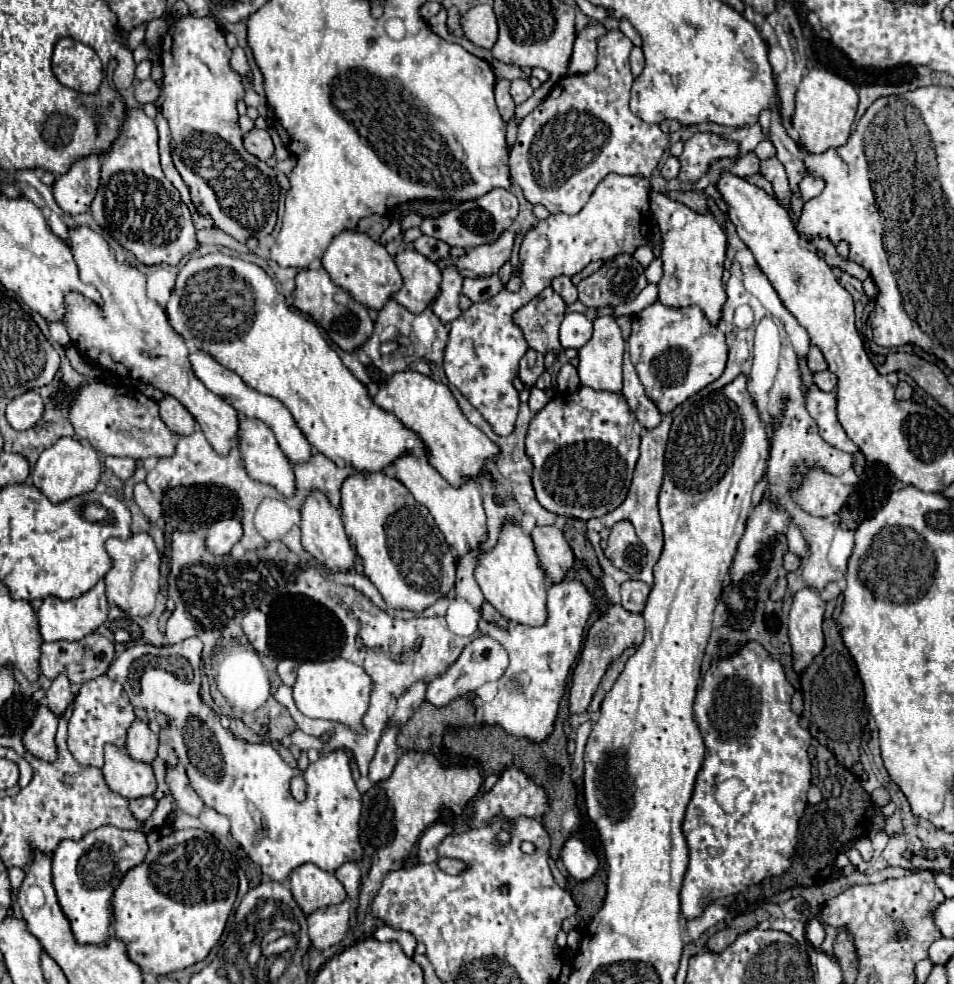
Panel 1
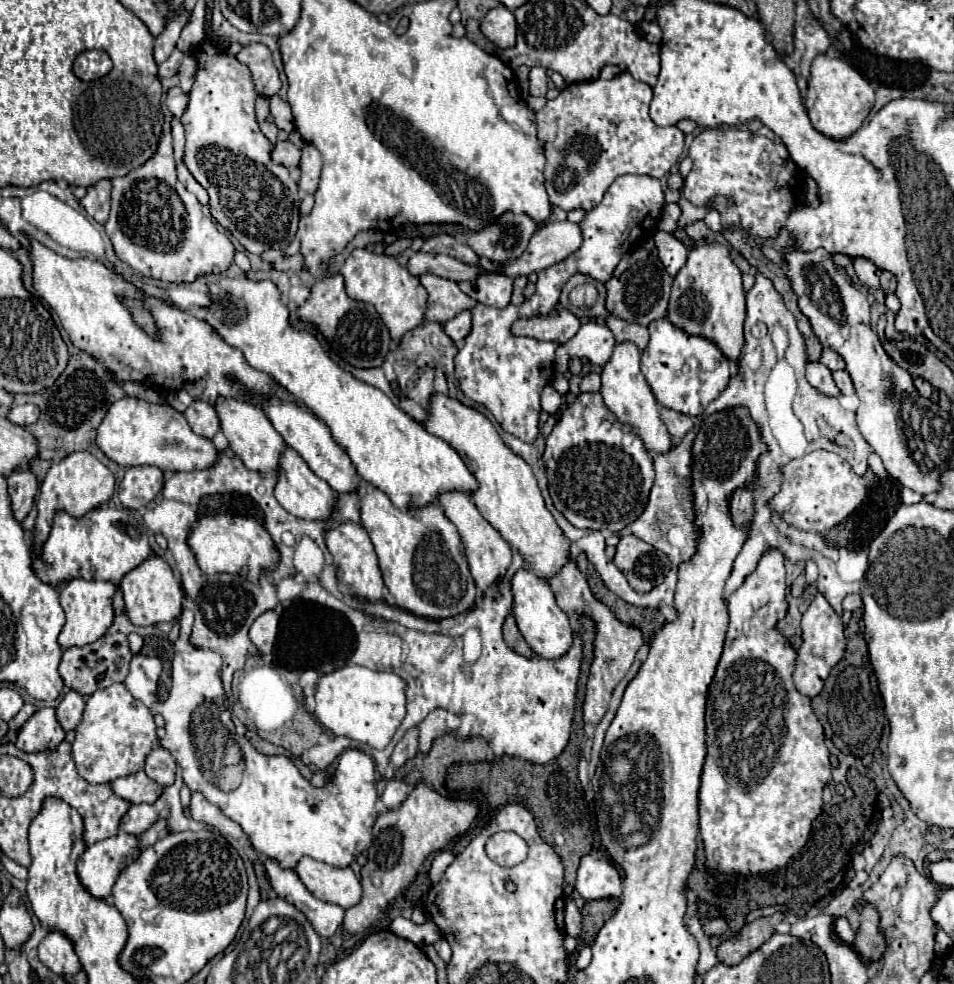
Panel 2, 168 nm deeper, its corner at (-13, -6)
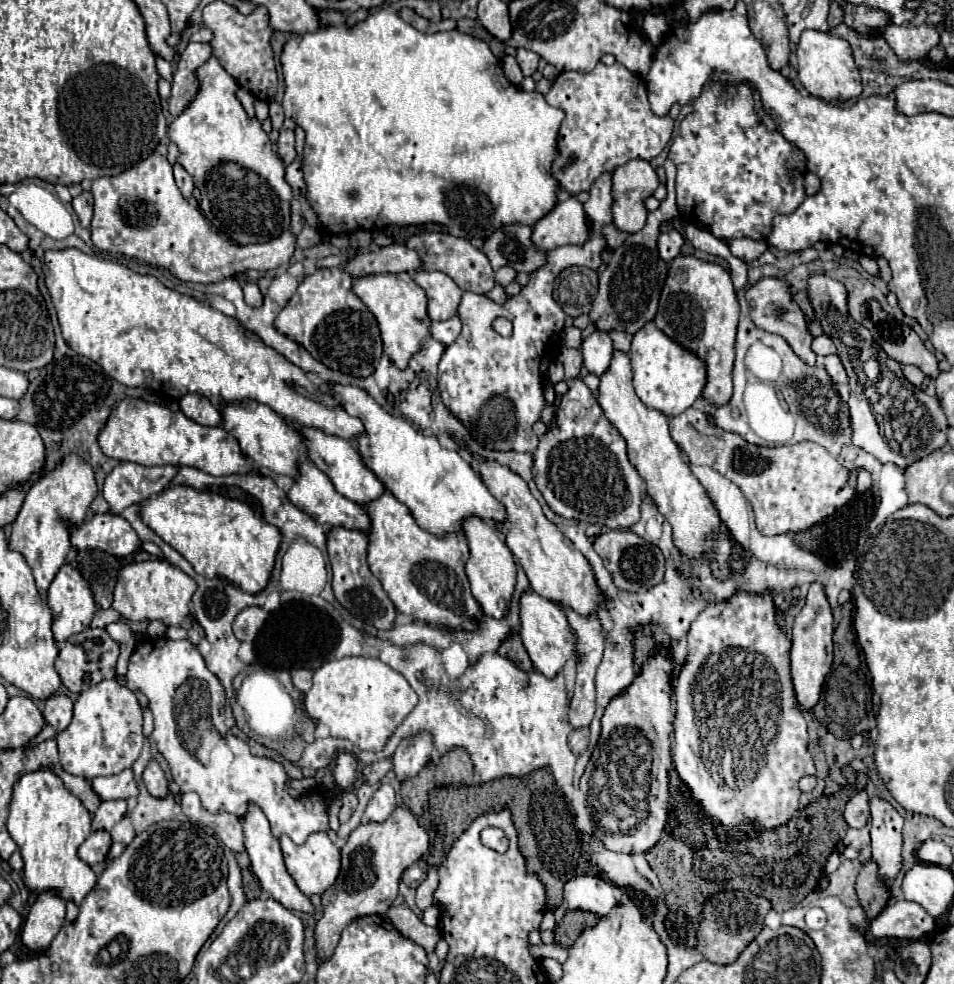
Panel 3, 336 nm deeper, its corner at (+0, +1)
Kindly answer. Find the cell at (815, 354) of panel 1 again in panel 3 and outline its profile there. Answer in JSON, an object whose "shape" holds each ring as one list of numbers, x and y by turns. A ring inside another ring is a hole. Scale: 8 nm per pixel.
{"shape":[[822,334,822,336,816,336,816,338,814,338,812,350,814,350,818,356,828,356,828,354,834,354,834,352,836,352,836,346,834,346,834,342,830,340,830,336]]}

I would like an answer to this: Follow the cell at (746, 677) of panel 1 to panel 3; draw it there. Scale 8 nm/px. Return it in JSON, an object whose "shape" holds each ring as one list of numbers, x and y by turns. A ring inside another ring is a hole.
{"shape":[[738,592,734,594,728,602,722,604,710,604,700,616,692,622,688,630,688,646,686,646,686,658,680,666,678,678,676,678,676,688,674,688,674,702,676,702,676,720,674,720,674,766,682,778,682,782,690,788,692,798,706,810,710,816,712,824,716,826,718,838,734,838,742,840,748,836,750,830,758,828,776,828,792,818,792,814,798,810,798,780,804,774,814,774,814,762,808,752,808,730,806,730,806,720,800,712,800,708,794,702,792,694,792,678,790,678,790,642,788,638,780,632,776,626,776,612,774,612,774,602,770,594,748,594,748,592]]}

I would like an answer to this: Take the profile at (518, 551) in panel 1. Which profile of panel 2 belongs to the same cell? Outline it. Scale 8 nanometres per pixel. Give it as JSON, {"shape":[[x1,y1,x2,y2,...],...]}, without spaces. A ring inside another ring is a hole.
{"shape":[[525,563,511,579,511,591,513,591,513,617,517,621,517,627,521,631,521,635,525,637,525,641,529,643,529,647,533,649,533,653,553,659,563,655,573,641,573,629,569,627,569,619,567,613,555,603,555,595,549,589,547,579,537,577,533,567,529,563]]}

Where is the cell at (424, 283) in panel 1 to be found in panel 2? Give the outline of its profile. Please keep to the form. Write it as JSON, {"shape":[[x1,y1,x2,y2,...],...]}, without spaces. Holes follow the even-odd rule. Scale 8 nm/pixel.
{"shape":[[431,273,421,275,419,279,429,293,427,311,425,311,427,321,445,323,453,319,457,313,461,313,463,309,473,307,473,299,467,297,455,281,445,281,443,277,437,277]]}

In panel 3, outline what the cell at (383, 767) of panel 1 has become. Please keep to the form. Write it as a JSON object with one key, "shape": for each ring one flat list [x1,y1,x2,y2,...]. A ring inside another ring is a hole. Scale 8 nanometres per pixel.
{"shape":[[380,786,372,800,366,806,366,820,368,822,382,822,394,812,394,788,392,786]]}

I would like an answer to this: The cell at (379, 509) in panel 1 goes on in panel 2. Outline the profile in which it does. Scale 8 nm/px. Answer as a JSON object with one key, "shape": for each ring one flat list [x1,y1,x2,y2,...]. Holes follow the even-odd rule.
{"shape":[[375,489,361,497,361,525,369,533,375,545,375,553,379,559,379,569,381,569,385,587,395,597,399,609,405,609,425,619,445,619,445,617,461,615,473,605,477,597,477,585,469,573,461,537,455,525,443,515,443,511,435,503,425,505,425,507,409,505,407,511,401,511,393,507,393,503,383,491]]}

